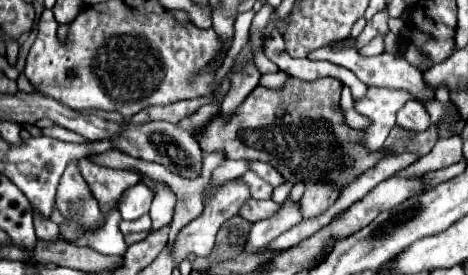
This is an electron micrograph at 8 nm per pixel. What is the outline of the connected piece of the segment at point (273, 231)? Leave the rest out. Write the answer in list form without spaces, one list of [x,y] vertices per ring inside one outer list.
[[[284,202],[284,210],[280,210],[280,214],[274,214],[268,220],[260,220],[260,222],[252,224],[248,240],[244,244],[244,252],[254,254],[254,252],[264,250],[272,240],[276,240],[280,234],[284,234],[286,230],[290,230],[300,220],[302,218],[300,218],[298,204]]]

